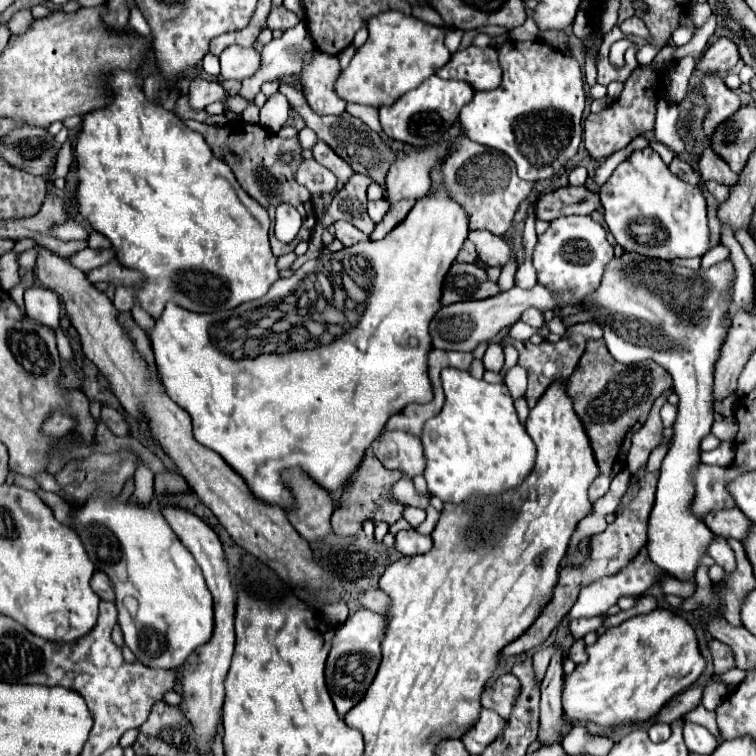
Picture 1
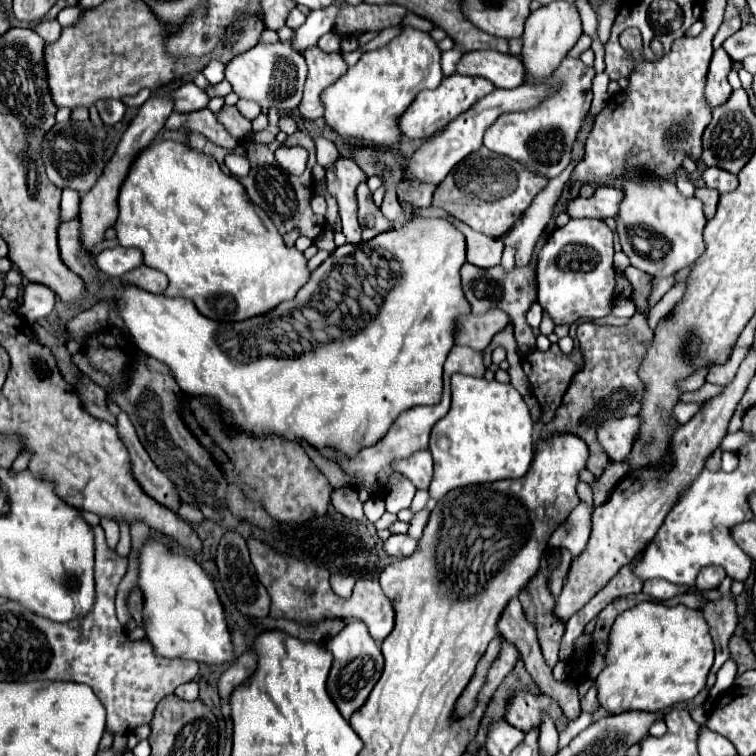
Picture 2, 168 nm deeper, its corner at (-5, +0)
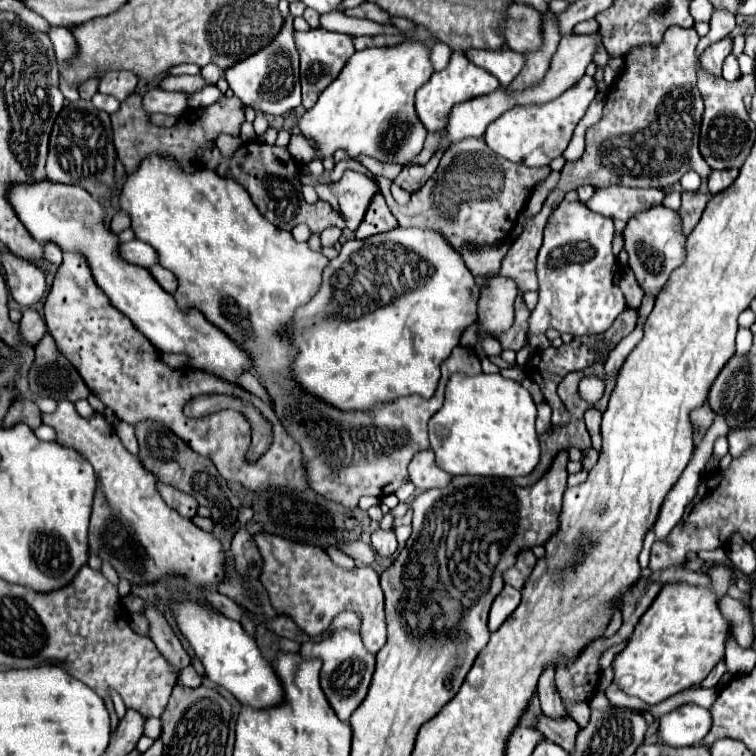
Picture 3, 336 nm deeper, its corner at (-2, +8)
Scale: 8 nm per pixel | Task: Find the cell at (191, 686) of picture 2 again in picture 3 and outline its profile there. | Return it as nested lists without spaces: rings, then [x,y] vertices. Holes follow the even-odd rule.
[[[186,666],[180,674],[178,674],[178,682],[188,686],[188,688],[198,688],[200,686],[200,676],[196,674],[196,670],[192,666]]]

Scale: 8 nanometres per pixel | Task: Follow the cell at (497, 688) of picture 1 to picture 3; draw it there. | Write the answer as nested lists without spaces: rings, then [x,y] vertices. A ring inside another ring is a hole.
[[[544,714],[534,722],[534,728],[568,752],[570,752],[570,748],[574,748],[574,738],[576,738],[576,732],[580,730],[578,724],[568,716],[566,718],[548,718]]]

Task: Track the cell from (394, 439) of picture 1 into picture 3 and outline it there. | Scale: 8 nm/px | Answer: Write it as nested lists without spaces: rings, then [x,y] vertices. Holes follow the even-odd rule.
[[[422,450],[422,452],[414,454],[412,462],[408,464],[408,474],[410,474],[410,482],[422,492],[430,490],[430,488],[442,488],[452,478],[448,472],[444,472],[436,466],[432,450]]]

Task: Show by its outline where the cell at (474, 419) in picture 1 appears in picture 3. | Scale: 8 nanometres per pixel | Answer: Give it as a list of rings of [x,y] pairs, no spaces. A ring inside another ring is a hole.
[[[454,374],[446,386],[444,406],[430,418],[430,446],[436,454],[436,464],[452,476],[526,476],[540,456],[534,420],[536,404],[522,384],[500,374]]]

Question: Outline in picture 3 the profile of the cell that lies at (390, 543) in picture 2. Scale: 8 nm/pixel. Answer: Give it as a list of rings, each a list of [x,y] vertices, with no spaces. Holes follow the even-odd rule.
[[[378,528],[374,534],[372,534],[372,548],[380,554],[380,556],[390,556],[396,552],[398,548],[398,540],[396,540],[396,534],[394,530],[382,530]]]

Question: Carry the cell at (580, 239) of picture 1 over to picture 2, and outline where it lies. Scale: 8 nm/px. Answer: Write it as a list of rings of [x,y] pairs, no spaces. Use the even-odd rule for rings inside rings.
[[[571,218],[565,226],[557,228],[543,248],[537,254],[537,288],[539,288],[539,304],[551,316],[555,324],[579,322],[583,318],[599,320],[611,314],[613,308],[613,292],[615,292],[615,268],[613,268],[613,232],[603,220],[593,218]]]

